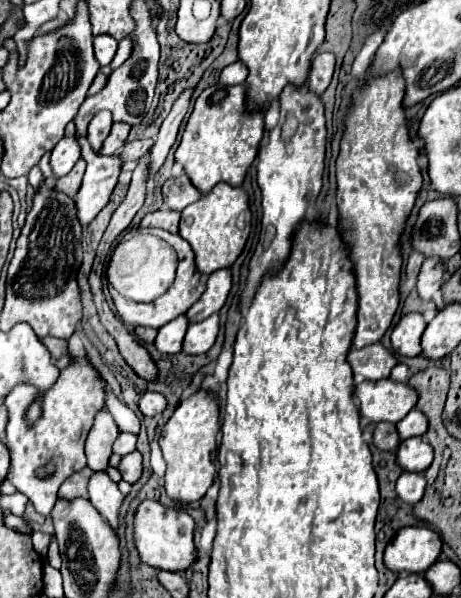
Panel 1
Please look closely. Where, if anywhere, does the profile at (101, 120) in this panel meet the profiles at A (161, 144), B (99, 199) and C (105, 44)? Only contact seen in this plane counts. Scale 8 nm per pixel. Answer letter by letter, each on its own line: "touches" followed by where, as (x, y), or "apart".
A: apart
B: touches (91, 145)
C: apart

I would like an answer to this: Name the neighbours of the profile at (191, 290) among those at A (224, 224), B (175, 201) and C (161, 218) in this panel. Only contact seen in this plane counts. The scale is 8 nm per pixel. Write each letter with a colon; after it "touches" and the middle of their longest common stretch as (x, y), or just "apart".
A: touches (194, 254)
B: apart
C: touches (165, 230)

